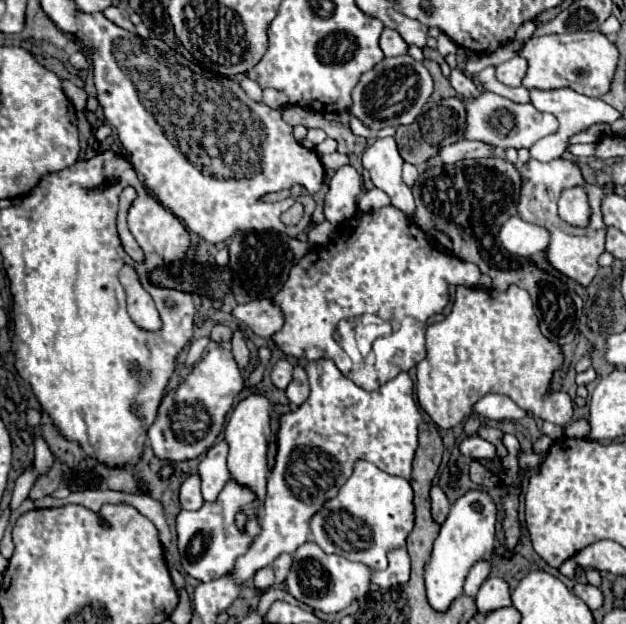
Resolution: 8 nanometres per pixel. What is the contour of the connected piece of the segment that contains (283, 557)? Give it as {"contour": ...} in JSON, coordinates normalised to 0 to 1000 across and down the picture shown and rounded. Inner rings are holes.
{"contour":[[[447,888],[441,897],[438,897],[438,917],[441,917],[441,933],[454,933],[457,923],[460,923],[460,913],[463,913],[463,904],[466,904],[466,891],[463,888]]]}

